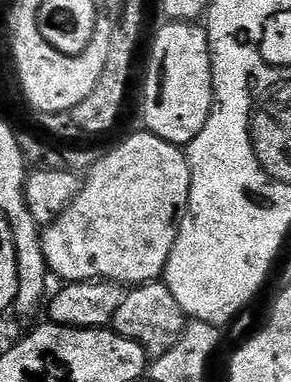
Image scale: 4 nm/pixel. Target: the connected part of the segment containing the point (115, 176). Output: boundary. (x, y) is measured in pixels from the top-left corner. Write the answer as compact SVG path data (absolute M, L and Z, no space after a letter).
M139 130L133 136L128 136L121 142L117 148L112 148L107 153L101 155L100 161L95 166L88 169L83 177L80 190L75 198L68 203L67 208L61 216L56 217L51 224L43 229L41 235L41 246L45 252L45 261L48 264L48 271L53 277L56 276L60 282L77 284L83 280L106 280L113 284L121 286L139 286L141 284L150 284L159 281L164 274L164 267L168 265L170 258L170 250L174 250L174 242L180 233L180 222L184 218L184 212L188 208L188 199L190 198L190 182L192 175L190 174L190 166L188 165L188 157L185 149L179 144L171 144L162 138L158 138L153 132L147 130Z

